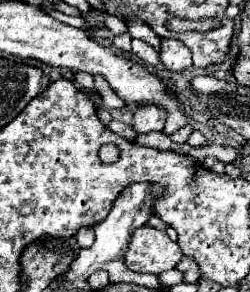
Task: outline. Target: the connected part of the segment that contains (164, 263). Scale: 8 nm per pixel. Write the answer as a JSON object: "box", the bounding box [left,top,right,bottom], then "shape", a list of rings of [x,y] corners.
{"box":[124,226,180,276],"shape":[[[140,226],[132,234],[124,262],[132,272],[148,272],[158,276],[166,270],[176,268],[180,258],[180,246],[172,242],[164,230]]]}

